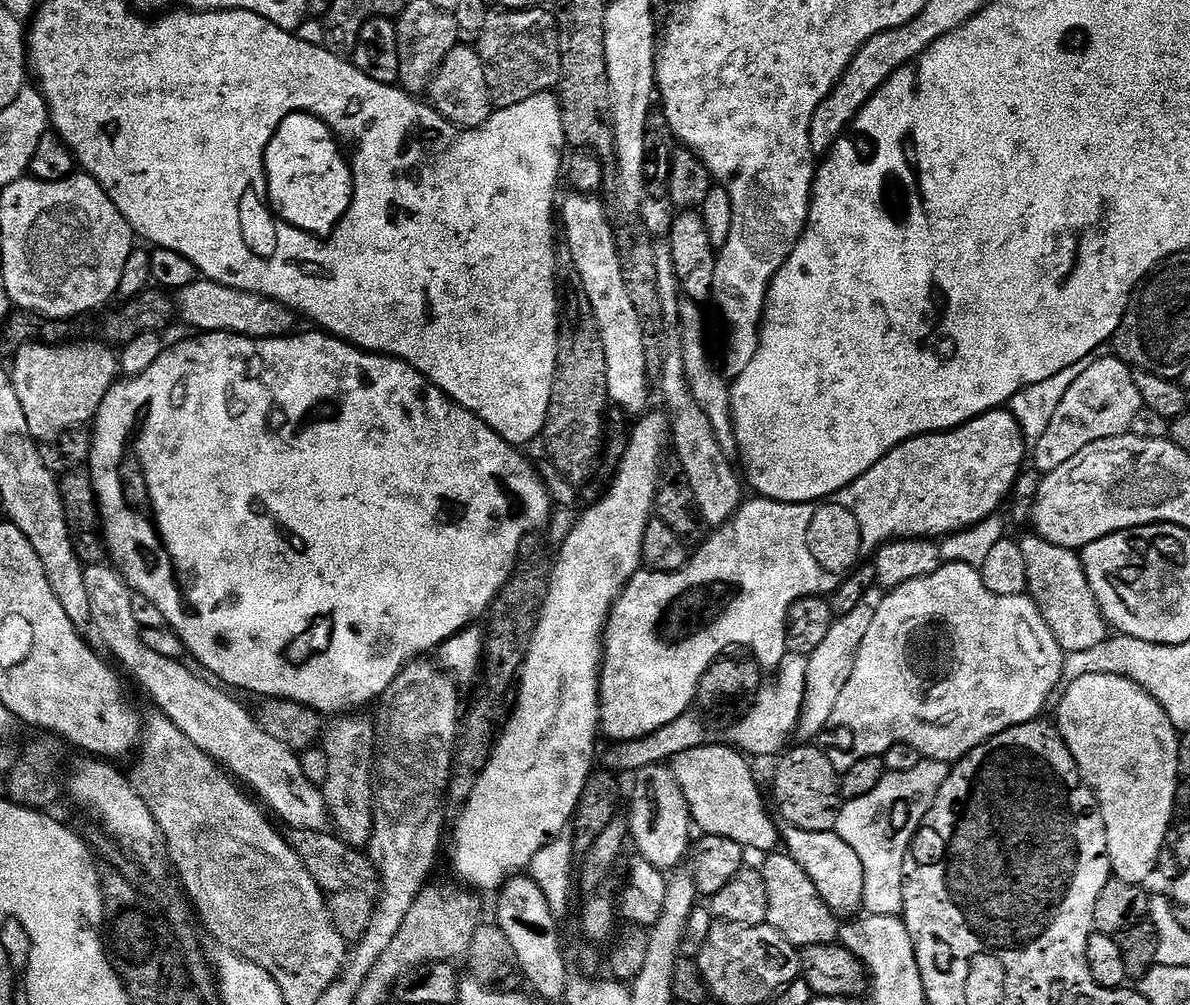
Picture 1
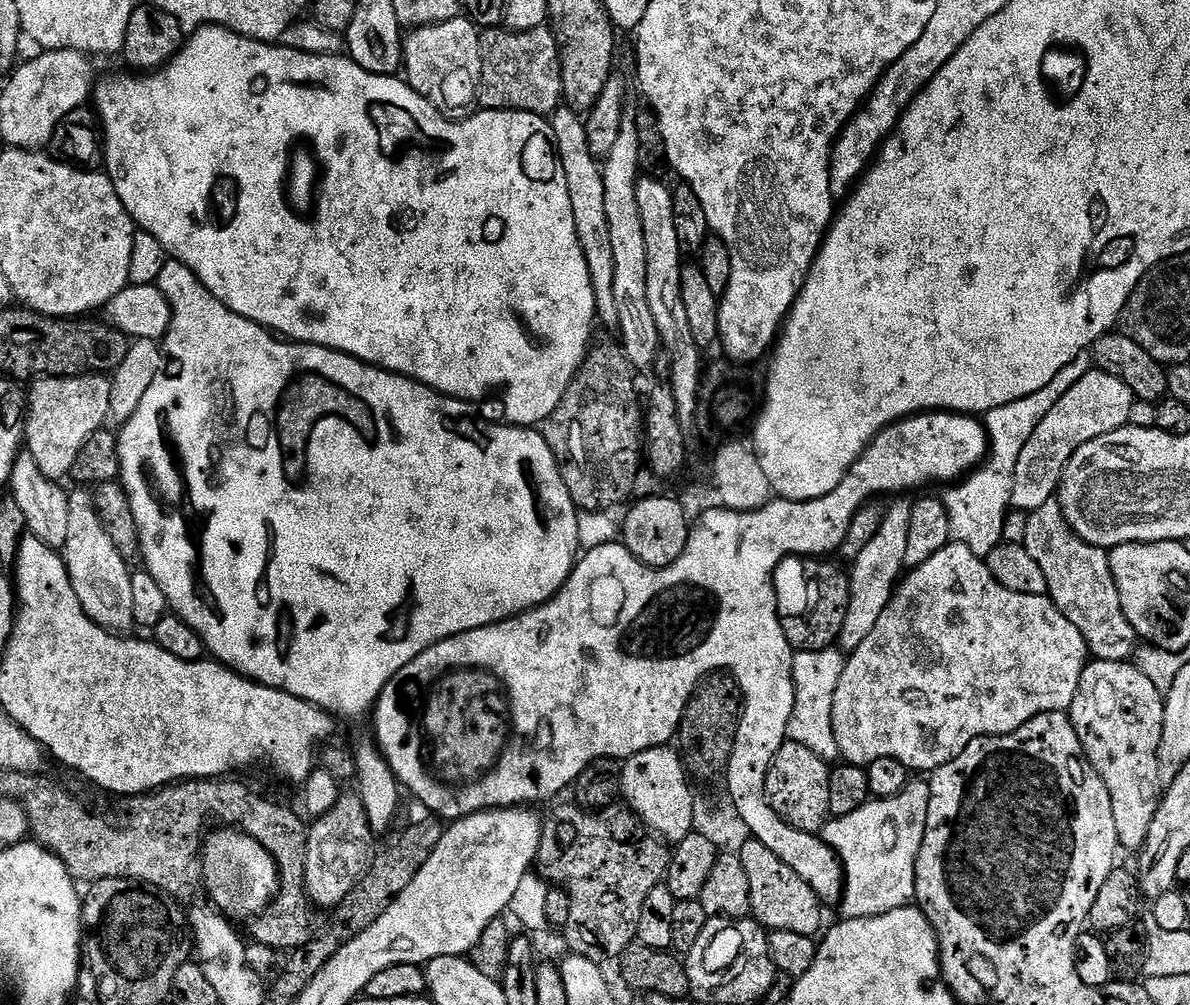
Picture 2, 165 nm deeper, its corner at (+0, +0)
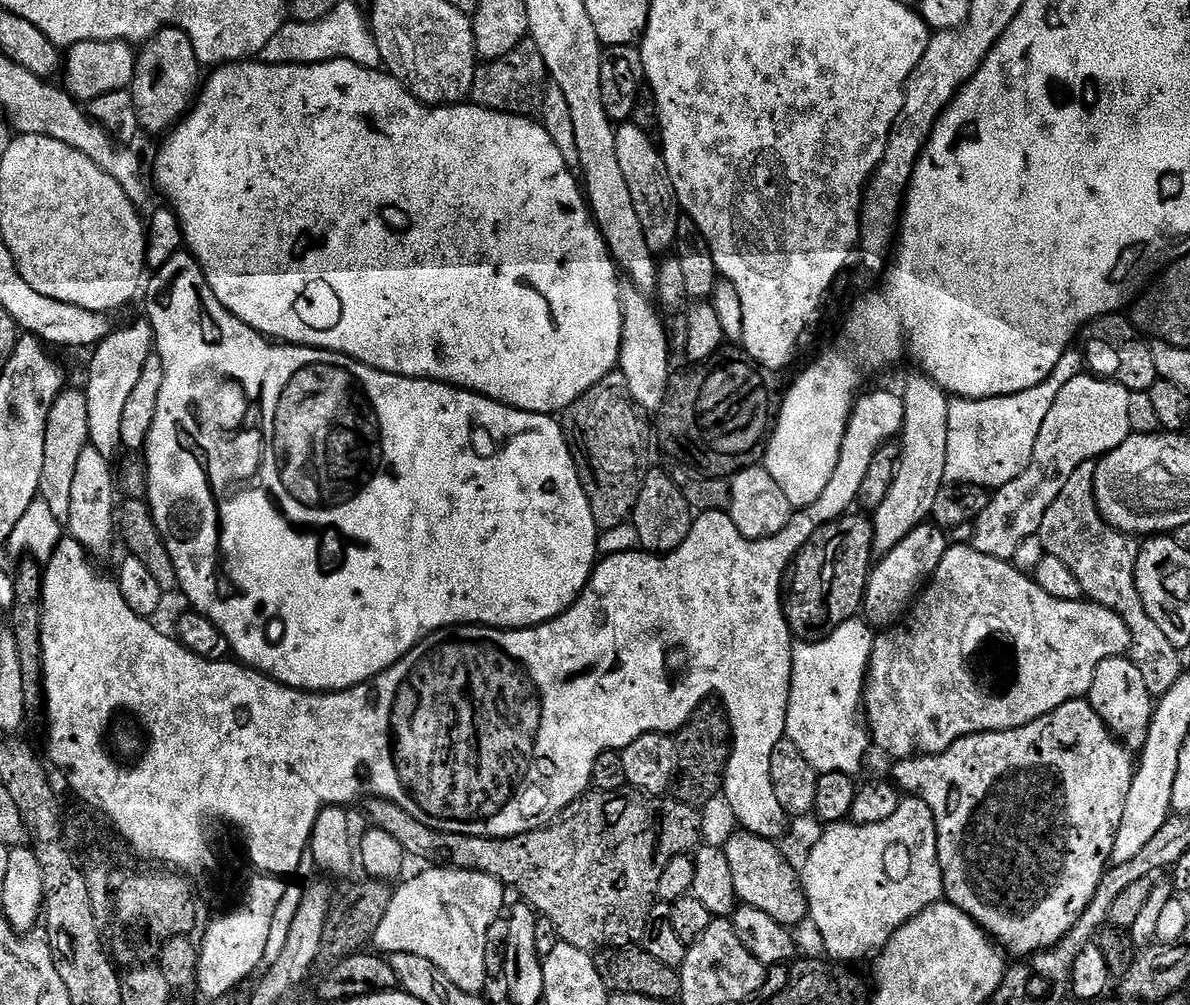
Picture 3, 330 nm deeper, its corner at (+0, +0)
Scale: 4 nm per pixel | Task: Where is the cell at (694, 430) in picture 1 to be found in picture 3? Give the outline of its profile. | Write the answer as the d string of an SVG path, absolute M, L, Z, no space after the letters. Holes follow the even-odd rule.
M621 123L616 128L614 147L618 150L618 166L622 169L622 178L626 178L626 186L630 186L630 198L634 198L634 210L638 210L638 222L642 222L642 234L646 234L646 246L650 246L650 250L654 254L664 254L675 245L681 235L680 216L682 220L682 209L676 197L674 182L670 182L670 170L666 170L663 151L658 147L657 141L655 144L634 123Z

